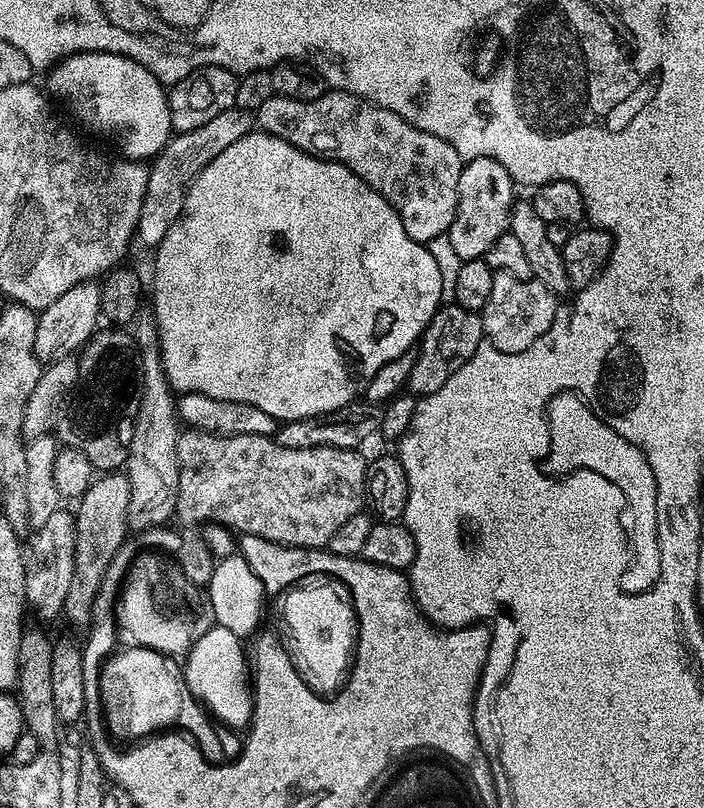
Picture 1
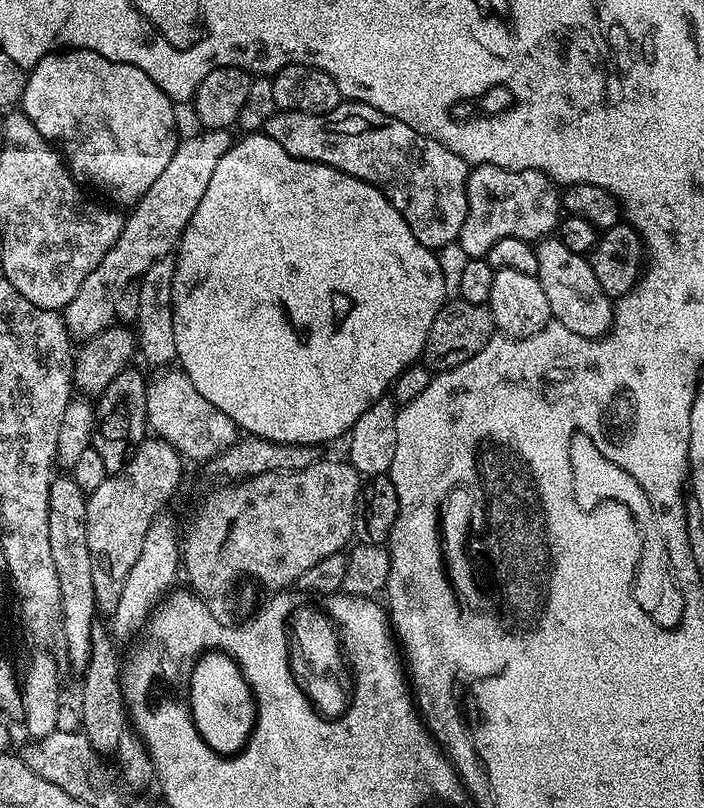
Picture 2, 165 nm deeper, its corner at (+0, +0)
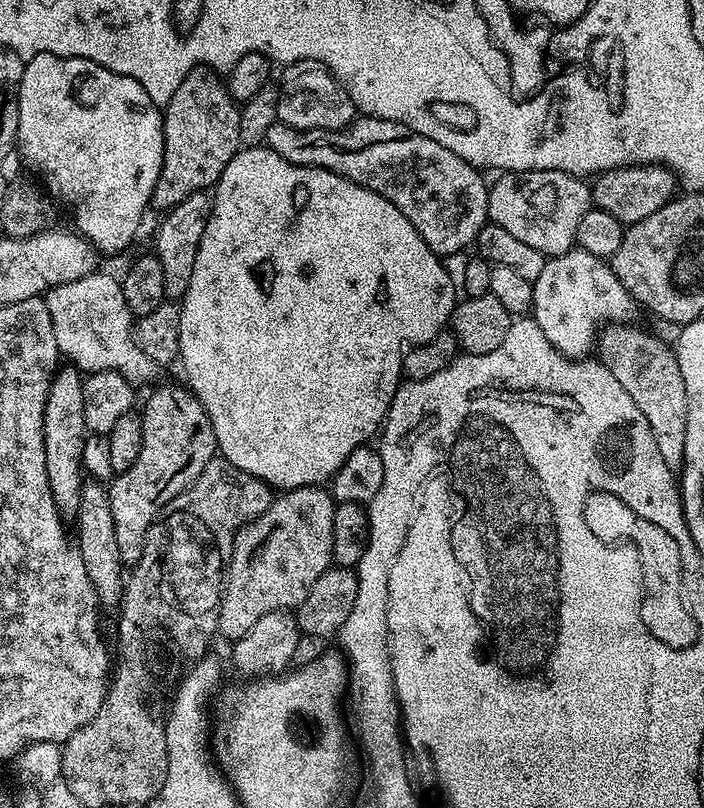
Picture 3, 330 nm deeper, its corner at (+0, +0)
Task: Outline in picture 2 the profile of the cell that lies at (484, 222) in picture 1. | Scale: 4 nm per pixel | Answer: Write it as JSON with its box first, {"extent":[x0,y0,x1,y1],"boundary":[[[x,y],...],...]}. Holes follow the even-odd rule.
{"extent":[459,164,562,258],"boundary":[[[478,164],[469,171],[466,182],[466,222],[462,222],[459,243],[469,258],[487,257],[490,246],[498,238],[522,238],[529,242],[543,240],[557,231],[562,219],[562,196],[557,185],[549,177],[533,168],[518,170],[505,168],[503,164]]]}

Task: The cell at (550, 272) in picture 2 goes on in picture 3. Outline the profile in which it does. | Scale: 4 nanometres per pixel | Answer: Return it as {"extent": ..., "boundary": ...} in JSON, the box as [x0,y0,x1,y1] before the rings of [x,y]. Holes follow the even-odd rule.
{"extent":[598,323,688,474],"boundary":[[[615,323],[613,326],[608,326],[603,329],[602,335],[598,340],[598,352],[600,348],[599,359],[602,361],[604,367],[610,370],[610,374],[614,374],[614,378],[618,378],[618,382],[622,382],[622,386],[626,390],[626,394],[630,394],[630,398],[634,398],[634,406],[642,414],[642,418],[646,418],[646,422],[650,422],[650,434],[654,434],[654,446],[658,446],[658,454],[662,454],[662,462],[666,462],[666,466],[674,474],[679,473],[680,469],[684,467],[684,455],[686,454],[686,414],[688,413],[688,399],[686,398],[686,386],[682,382],[682,370],[676,361],[675,351],[670,350],[666,345],[660,341],[655,340],[654,337],[642,332],[638,328],[628,328],[632,326],[625,326],[623,323]]]}

